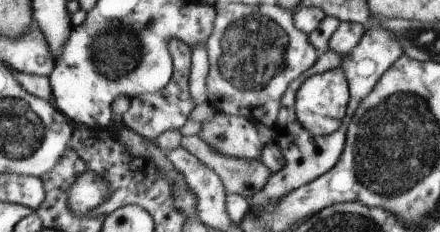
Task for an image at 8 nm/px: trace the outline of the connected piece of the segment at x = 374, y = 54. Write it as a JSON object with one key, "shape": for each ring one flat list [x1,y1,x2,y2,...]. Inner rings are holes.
{"shape":[[375,25,369,27,361,41,357,43,357,47,353,47,353,51,347,55,347,57,339,57,335,51,325,51,325,53,319,53,317,61,313,63,313,67,309,67,309,71,301,73,297,79,293,79,285,91,285,95,281,97,281,109,279,109,279,115,277,115,277,121,275,121,275,127,271,129,271,139,279,143,281,151,283,151,283,157,285,157,285,165,281,171,277,171,275,175,271,175,271,179,267,181,267,185,255,193,251,199,249,199,249,207,259,211,261,207,265,209,267,205,271,207,275,201,279,201,283,195,287,195,289,191,293,189,299,189,311,181,315,181,317,177,325,175,329,169,335,167,335,163,339,161,343,149,345,149,345,141,347,141,347,125,351,121,351,117,357,113,357,107,361,107,361,103,365,101,365,97,373,91,373,87,377,85,379,77,403,55,403,49,401,49,401,43,397,39,395,33,387,31,385,27,381,25],[333,69,343,69,345,71,345,79,347,79,347,85,349,85,349,105,347,105,347,115,343,119,343,125,339,131,327,135,327,137,313,137,309,131,305,131,299,121,297,121,297,115,295,115,295,95,301,87,301,83,305,83,305,79,309,79,311,75,321,75,321,73,327,73,327,71,333,71]]}

